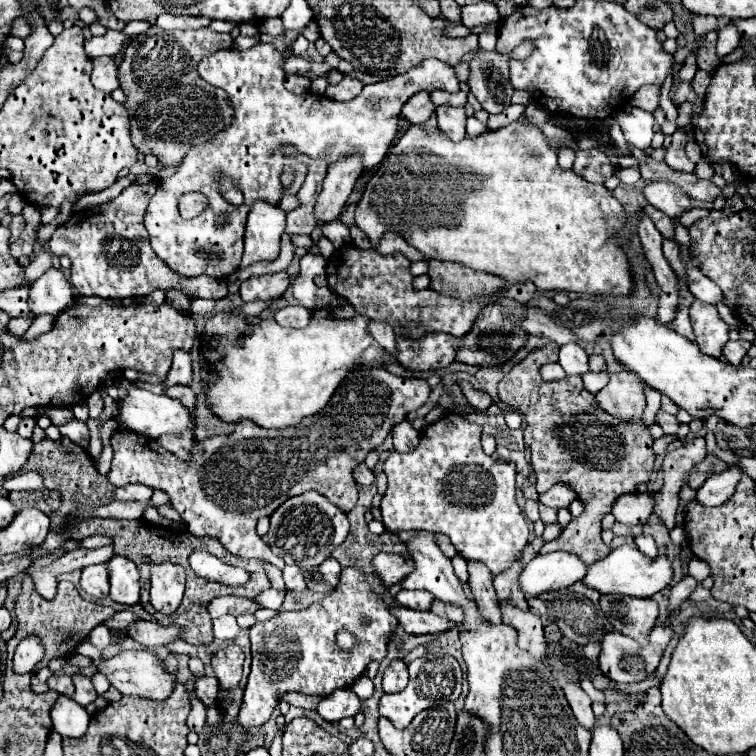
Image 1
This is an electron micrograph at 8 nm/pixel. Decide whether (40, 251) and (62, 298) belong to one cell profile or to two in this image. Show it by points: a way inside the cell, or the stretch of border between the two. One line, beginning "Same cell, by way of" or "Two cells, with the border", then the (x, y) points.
Two cells, with the border (30, 284), (32, 282), (35, 282), (38, 278), (40, 278), (40, 276), (42, 276), (42, 274), (45, 274), (50, 268), (54, 267)

